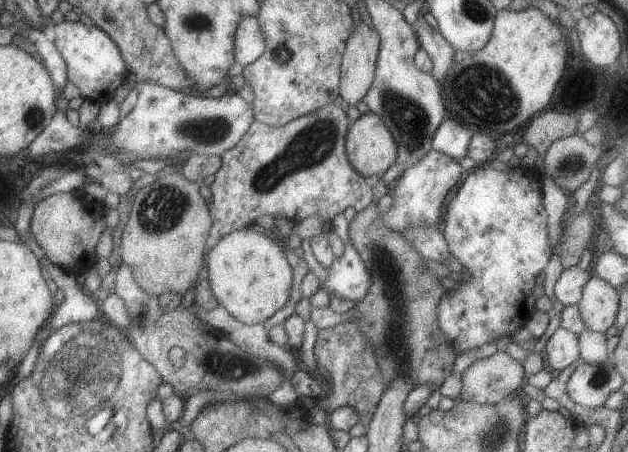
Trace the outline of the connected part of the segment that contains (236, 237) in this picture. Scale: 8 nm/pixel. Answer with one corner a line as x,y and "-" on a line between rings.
244,227
225,234
206,253
207,260
204,262
212,292
220,305
241,323
250,326
263,324
275,312
286,307
293,273
283,243
265,236
253,227

